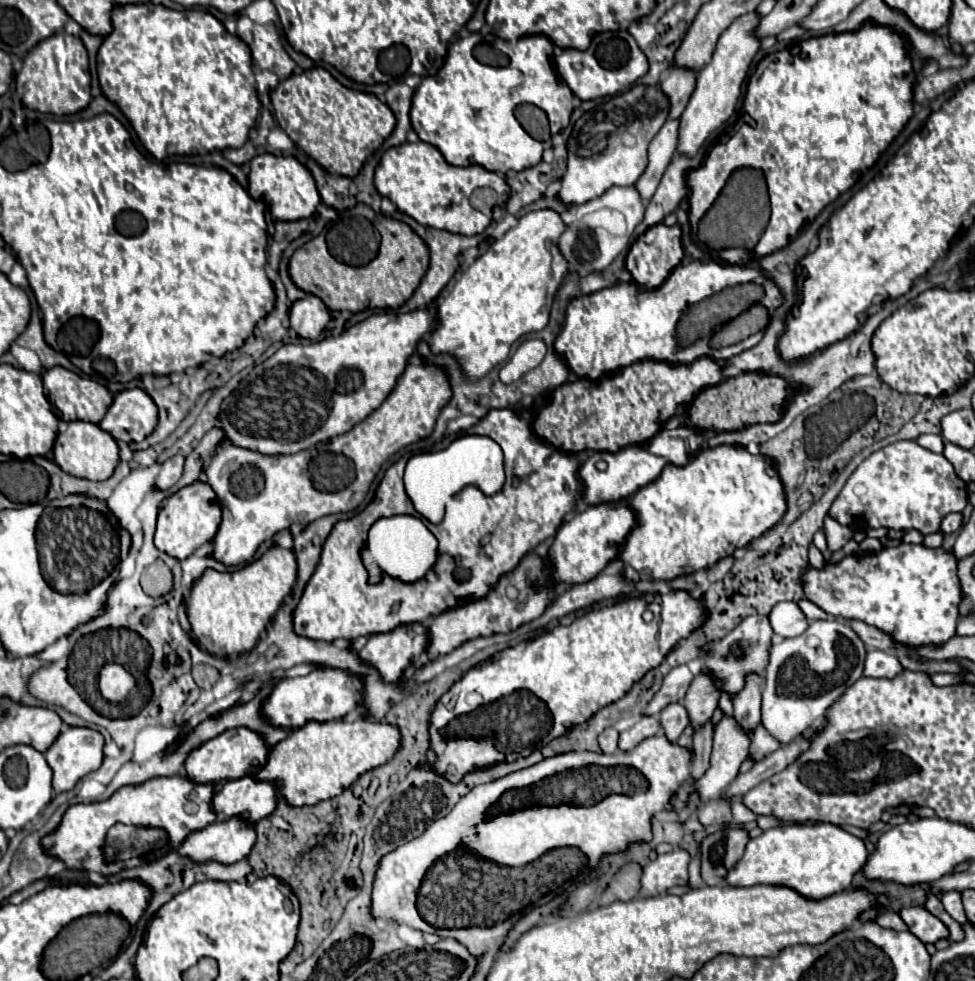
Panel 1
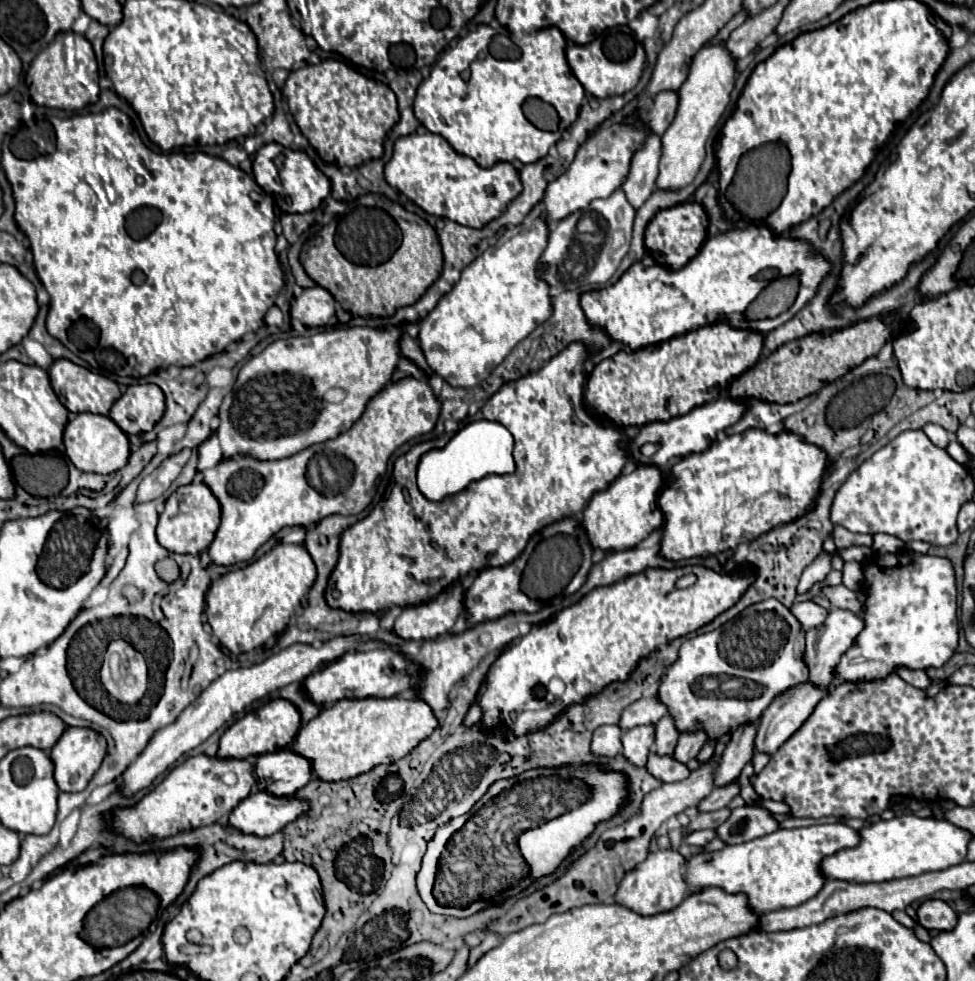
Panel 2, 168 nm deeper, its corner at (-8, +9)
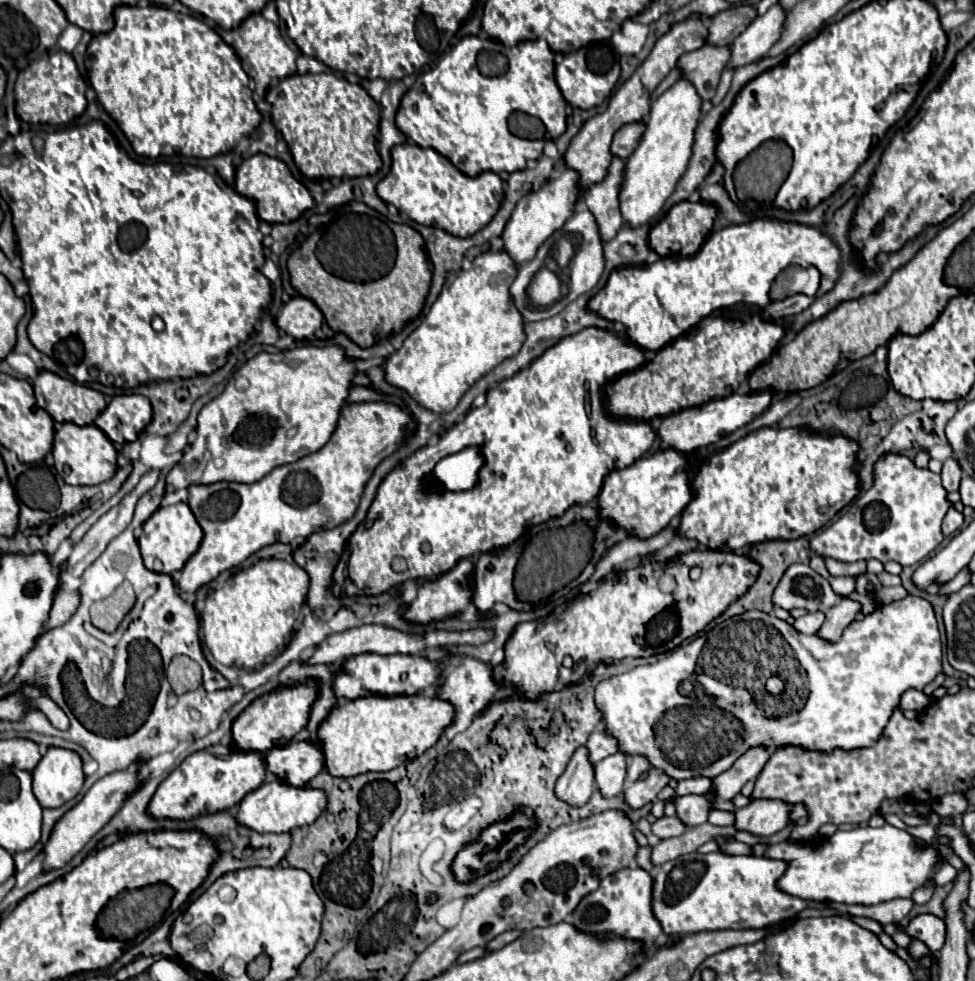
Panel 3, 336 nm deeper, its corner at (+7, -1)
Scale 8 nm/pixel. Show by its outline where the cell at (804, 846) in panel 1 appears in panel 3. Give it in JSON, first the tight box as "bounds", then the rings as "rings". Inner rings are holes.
{"bounds":[654,853,808,935],"rings":[[[688,853],[680,859],[662,865],[662,871],[654,877],[654,915],[660,921],[666,935],[686,935],[710,929],[760,929],[772,923],[792,919],[800,911],[808,909],[808,903],[800,897],[778,889],[778,879],[786,873],[788,861],[758,857],[758,855],[726,855],[726,853]]]}

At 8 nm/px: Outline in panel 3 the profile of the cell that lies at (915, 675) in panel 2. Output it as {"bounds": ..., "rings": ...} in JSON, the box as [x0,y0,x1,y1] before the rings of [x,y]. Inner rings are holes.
{"bounds":[900,689,928,711],"rings":[[[908,689],[902,693],[902,699],[900,699],[900,707],[902,709],[912,709],[918,705],[918,711],[928,707],[928,695],[924,691],[918,691],[918,689]]]}

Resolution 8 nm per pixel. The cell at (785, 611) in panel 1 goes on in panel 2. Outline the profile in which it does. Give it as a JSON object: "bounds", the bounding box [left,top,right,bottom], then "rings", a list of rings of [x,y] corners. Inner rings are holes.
{"bounds":[791,601,829,631],"rings":[[[803,601],[803,603],[793,605],[793,607],[791,607],[791,613],[801,621],[801,625],[803,625],[805,631],[807,631],[807,629],[813,629],[813,627],[817,627],[817,625],[821,625],[821,623],[827,619],[827,615],[829,615],[827,609],[815,605],[813,601]]]}

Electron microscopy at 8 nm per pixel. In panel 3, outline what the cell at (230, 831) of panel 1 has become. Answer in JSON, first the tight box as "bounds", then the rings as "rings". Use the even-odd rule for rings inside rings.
{"bounds":[236,779,326,833],"rings":[[[278,779],[262,783],[256,791],[250,791],[238,805],[236,821],[256,833],[290,833],[298,827],[310,825],[324,809],[326,799],[318,789],[298,789],[280,783]]]}

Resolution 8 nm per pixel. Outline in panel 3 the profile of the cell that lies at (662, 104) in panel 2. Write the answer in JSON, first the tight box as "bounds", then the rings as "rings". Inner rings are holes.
{"bounds":[612,121,646,157],"rings":[[[636,121],[636,123],[628,123],[624,125],[616,135],[614,135],[614,141],[612,141],[612,153],[616,157],[630,157],[632,151],[638,147],[642,135],[644,135],[644,129],[646,125],[642,121]]]}

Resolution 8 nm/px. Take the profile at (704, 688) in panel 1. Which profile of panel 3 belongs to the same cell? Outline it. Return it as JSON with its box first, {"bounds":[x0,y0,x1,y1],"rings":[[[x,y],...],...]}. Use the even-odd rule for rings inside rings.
{"bounds":[623,767,670,809],"rings":[[[650,767],[648,776],[646,778],[639,778],[635,781],[625,780],[623,787],[623,796],[626,799],[626,803],[634,809],[646,805],[648,801],[654,801],[658,791],[662,787],[666,787],[670,781],[670,777],[660,771],[658,767]]]}

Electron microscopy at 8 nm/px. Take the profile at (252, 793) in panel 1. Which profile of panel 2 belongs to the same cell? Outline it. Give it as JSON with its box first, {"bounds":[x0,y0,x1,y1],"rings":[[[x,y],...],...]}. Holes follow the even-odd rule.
{"bounds":[255,749,313,797],"rings":[[[279,749],[275,753],[259,755],[255,761],[255,777],[259,789],[265,789],[277,797],[293,795],[313,777],[311,761],[291,749]]]}

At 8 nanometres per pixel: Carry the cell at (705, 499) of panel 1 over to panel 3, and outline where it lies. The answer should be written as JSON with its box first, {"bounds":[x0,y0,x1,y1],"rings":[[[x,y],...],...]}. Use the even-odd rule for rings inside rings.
{"bounds":[678,429,858,551],"rings":[[[760,429],[752,431],[724,451],[714,453],[694,469],[692,501],[680,515],[678,537],[696,539],[706,549],[742,551],[746,545],[764,541],[788,541],[814,533],[858,493],[856,475],[858,445],[840,435],[820,435],[808,429]]]}

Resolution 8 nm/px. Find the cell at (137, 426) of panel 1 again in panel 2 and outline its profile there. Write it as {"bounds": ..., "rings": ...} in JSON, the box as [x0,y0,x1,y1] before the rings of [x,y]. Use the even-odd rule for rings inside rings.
{"bounds":[109,383,165,433],"rings":[[[153,383],[131,385],[115,401],[109,411],[109,417],[125,433],[145,433],[155,427],[165,411],[163,391]]]}

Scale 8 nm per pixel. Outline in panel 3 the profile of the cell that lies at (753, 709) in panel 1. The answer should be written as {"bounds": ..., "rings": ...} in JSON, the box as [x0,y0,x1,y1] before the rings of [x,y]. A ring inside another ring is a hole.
{"bounds":[676,793,712,827],"rings":[[[704,793],[704,795],[684,795],[676,799],[676,815],[690,827],[706,823],[708,821],[708,813],[712,807],[712,793]]]}

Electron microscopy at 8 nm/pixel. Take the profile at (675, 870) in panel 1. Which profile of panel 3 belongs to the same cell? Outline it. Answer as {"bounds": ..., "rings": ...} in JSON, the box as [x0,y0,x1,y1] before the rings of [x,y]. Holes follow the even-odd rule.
{"bounds":[568,867,662,947],"rings":[[[642,867],[620,869],[604,877],[600,887],[592,895],[586,895],[568,921],[580,931],[616,933],[626,939],[640,939],[646,943],[646,947],[652,947],[662,937],[662,927],[652,911],[652,887],[654,879]],[[594,907],[600,907],[602,911],[592,911]]]}

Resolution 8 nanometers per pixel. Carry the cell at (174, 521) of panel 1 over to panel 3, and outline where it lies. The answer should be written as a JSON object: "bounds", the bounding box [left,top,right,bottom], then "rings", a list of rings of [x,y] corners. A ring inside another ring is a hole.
{"bounds":[138,503,202,573],"rings":[[[176,503],[176,505],[166,505],[160,507],[150,515],[150,519],[144,523],[144,531],[138,539],[140,553],[144,557],[144,565],[150,571],[156,573],[174,573],[184,567],[184,563],[196,553],[202,541],[202,527],[198,525],[194,513],[186,503]]]}

